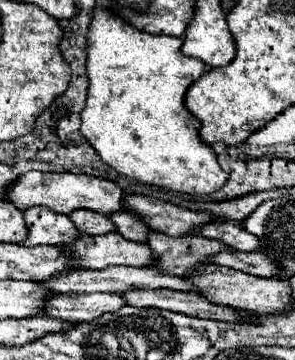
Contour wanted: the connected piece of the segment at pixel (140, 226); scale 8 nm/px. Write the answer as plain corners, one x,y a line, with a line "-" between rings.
114,213
110,215
112,223
116,225
116,231
130,239
130,241
138,241
138,243
146,243
148,241
148,233
152,231
140,217
134,217
134,213

